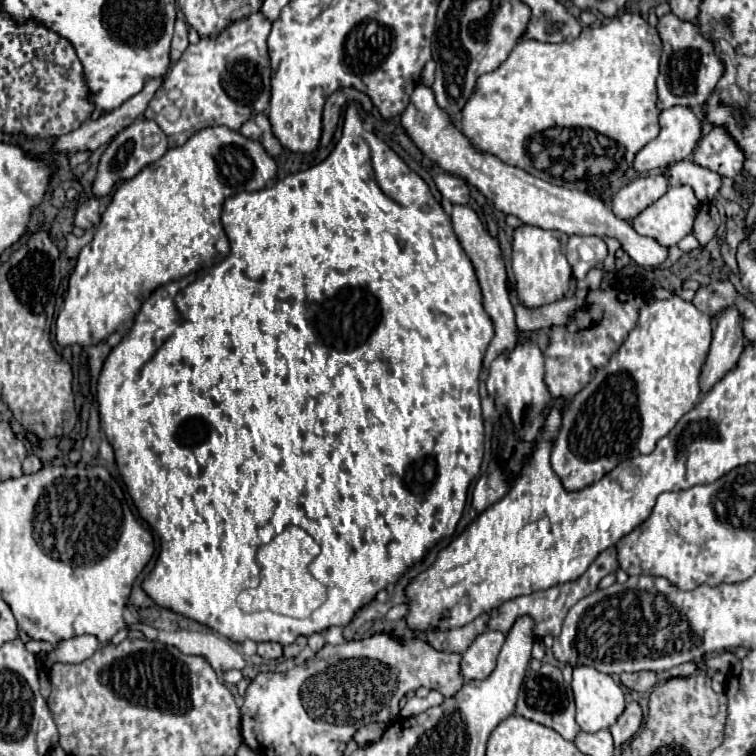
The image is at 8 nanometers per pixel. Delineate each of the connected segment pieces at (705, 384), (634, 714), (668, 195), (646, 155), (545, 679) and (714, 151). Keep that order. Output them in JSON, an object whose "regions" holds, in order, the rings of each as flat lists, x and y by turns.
{"regions":[[[727,308,717,322,711,340,711,350,699,374,701,394,707,394,711,386,715,386,715,382,719,382,719,378,723,378,723,374,727,374,727,370,735,366,743,352,745,338,741,330,741,318,735,316,737,316,735,308]],[[631,702,625,708,625,712,617,718,617,722,609,728,613,742,615,742,615,748,619,748,623,742,627,742,639,730,641,722,643,722,643,710,637,702]],[[691,186,669,188,655,204,647,206,631,224,637,234,655,238,661,246,669,248,683,236,691,234,699,200]],[[675,106,675,108,667,108,661,112,659,116,659,136,655,140,651,140,647,146,643,146,639,150,639,154,635,154,635,160,633,160,633,168,639,172,639,174,645,174,645,172,651,172,651,170,659,170,659,168,665,168,673,162,679,162,679,160,685,160,693,154,695,150,695,144,701,136,701,122,697,120,697,116,685,108,685,106]],[[543,664,539,672,529,672,525,676,525,682,515,706,515,714,553,728,565,740,573,740,579,732,579,724,575,722,575,702,573,702,571,686,563,680,561,670,553,664]],[[713,128,693,154,693,162,715,170,719,176,735,176,743,168,743,152,723,128]]]}

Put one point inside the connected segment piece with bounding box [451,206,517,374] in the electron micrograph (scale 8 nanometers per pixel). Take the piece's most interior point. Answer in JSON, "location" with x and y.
{"location":[483,251]}

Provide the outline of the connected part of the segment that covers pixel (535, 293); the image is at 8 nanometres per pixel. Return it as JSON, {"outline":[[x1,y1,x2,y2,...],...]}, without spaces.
{"outline":[[527,224,515,228,513,232,511,264,513,264,515,282,517,282,517,294,519,294,519,300,529,308,537,308,537,306,561,300,569,288,571,264,565,258,559,238,567,238,567,236,555,230,543,230]]}

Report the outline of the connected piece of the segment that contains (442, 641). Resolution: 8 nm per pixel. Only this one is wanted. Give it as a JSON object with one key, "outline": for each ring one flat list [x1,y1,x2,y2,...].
{"outline":[[481,614,479,618,475,618,471,624,463,626,463,628,453,628,453,630,445,630,445,632,433,630,429,634,427,642,439,652,463,654,471,646,471,642,487,628,487,620,489,620,489,616]]}

